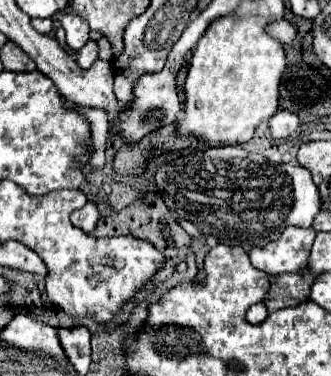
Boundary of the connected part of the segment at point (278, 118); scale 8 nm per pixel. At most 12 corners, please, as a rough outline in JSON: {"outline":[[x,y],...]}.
{"outline":[[278,110],[268,120],[274,138],[288,138],[300,120],[290,110]]}

